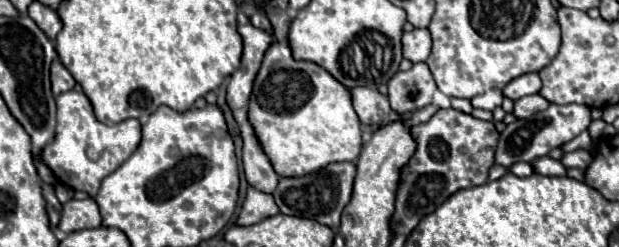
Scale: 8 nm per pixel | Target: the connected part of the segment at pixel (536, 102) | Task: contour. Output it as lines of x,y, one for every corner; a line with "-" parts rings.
533,94
533,96
523,96
521,100
515,102
513,106
513,116
515,118
529,118
541,110
545,110
549,106
549,102
541,96
541,94

